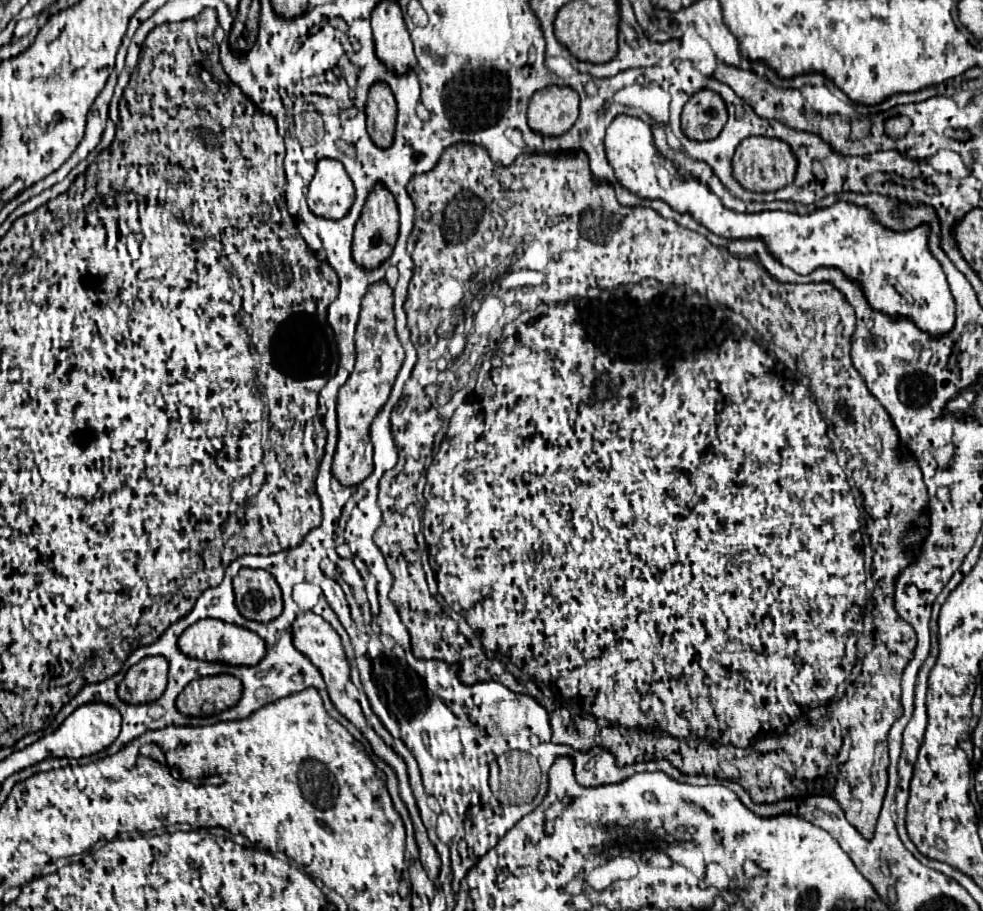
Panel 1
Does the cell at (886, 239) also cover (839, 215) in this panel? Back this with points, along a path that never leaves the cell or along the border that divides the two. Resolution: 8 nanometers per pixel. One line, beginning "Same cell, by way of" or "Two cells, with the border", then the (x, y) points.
Same cell, by way of (863, 225)

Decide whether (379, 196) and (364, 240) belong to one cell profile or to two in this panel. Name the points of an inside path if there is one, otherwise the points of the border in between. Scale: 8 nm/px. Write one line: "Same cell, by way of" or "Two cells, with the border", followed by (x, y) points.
Same cell, by way of (382, 206), (380, 220), (364, 238)

